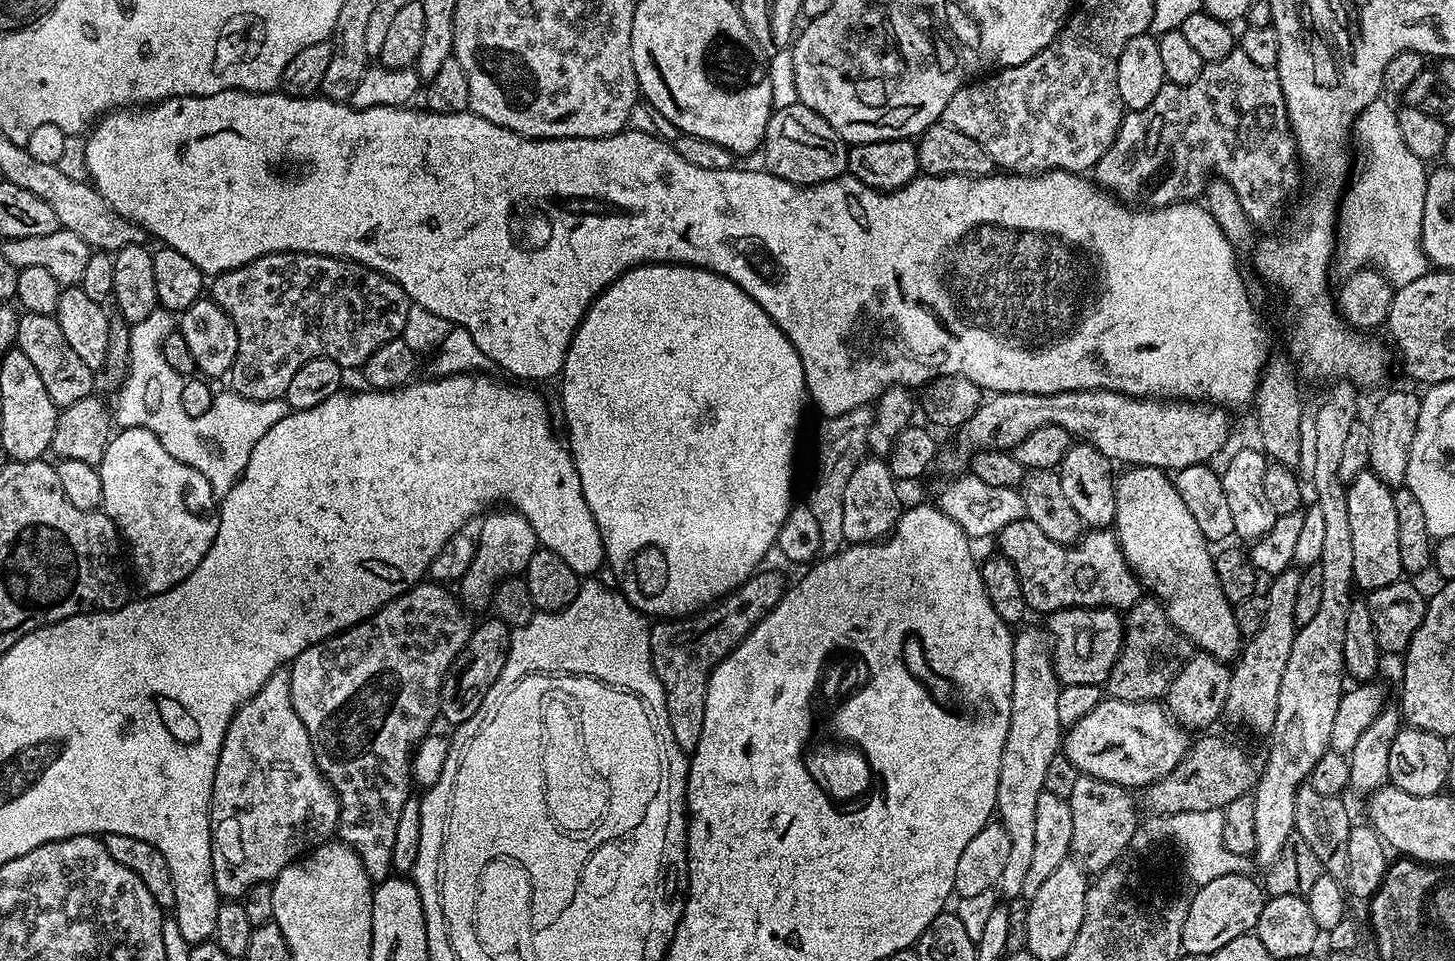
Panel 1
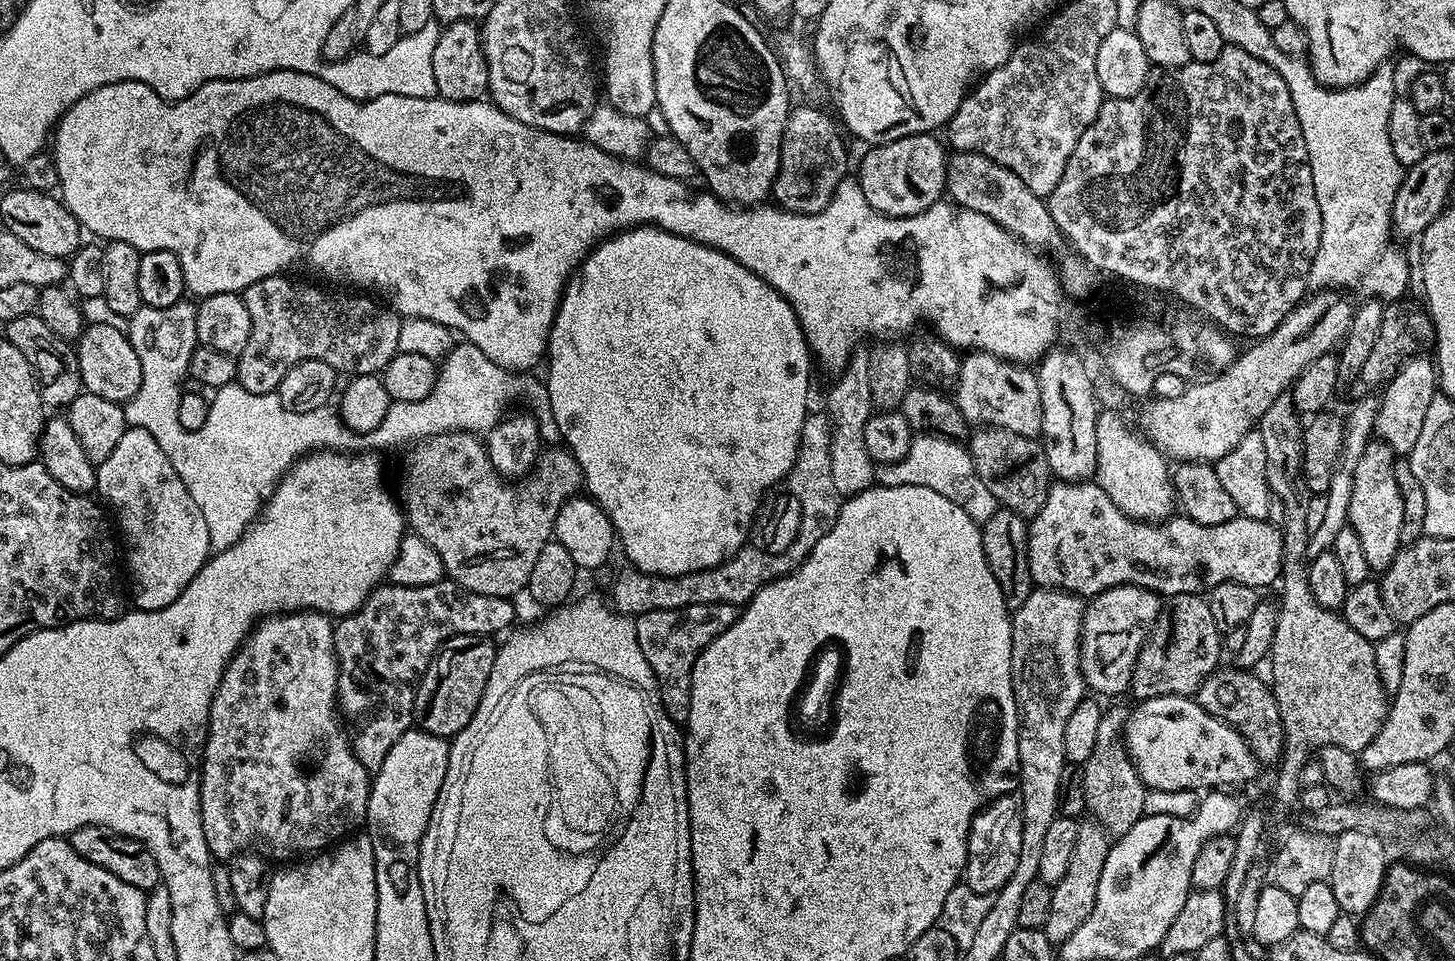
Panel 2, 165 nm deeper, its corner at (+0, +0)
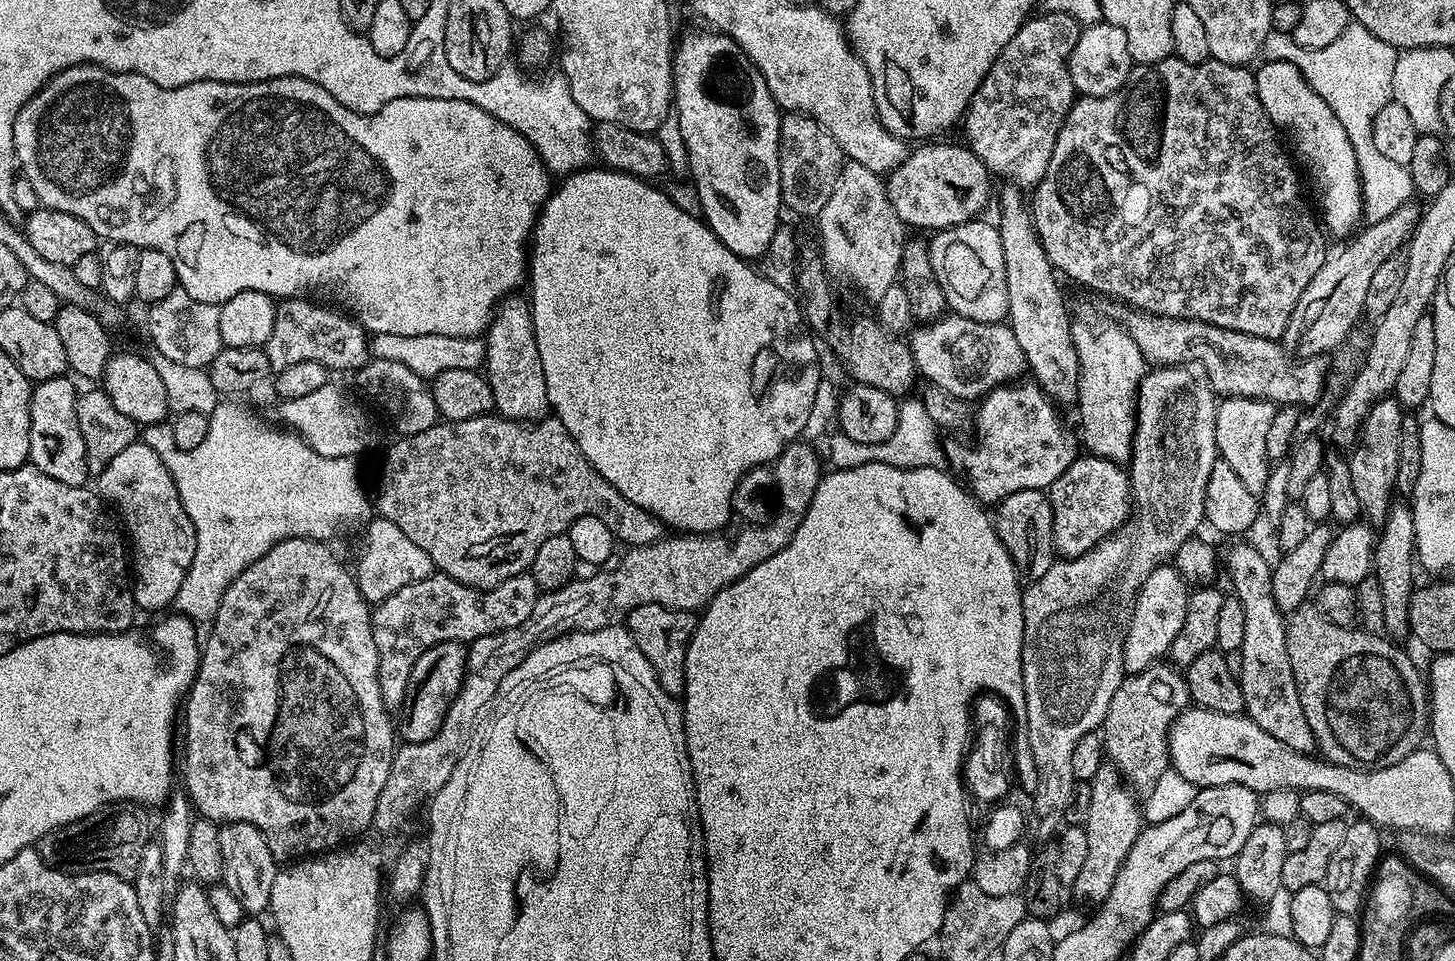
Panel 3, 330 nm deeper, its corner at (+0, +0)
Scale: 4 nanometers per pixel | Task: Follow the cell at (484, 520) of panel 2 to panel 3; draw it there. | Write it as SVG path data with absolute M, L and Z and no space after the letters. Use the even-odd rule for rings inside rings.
M499 414L475 416L465 420L444 420L430 426L430 430L422 430L413 436L400 436L397 441L397 444L389 446L388 453L384 456L384 465L380 468L380 481L376 484L376 496L374 492L375 511L377 508L380 511L377 513L383 519L394 522L394 526L398 526L398 530L402 530L402 534L406 534L406 538L410 538L410 542L422 546L422 550L426 550L426 554L430 554L433 569L439 570L443 575L454 578L471 588L496 588L510 578L525 575L531 569L534 554L538 554L542 542L546 542L546 538L551 536L565 535L568 527L583 516L596 516L601 522L606 522L606 530L610 530L613 537L619 543L621 540L624 546L641 548L647 544L657 544L659 540L665 539L666 528L660 523L658 517L653 512L642 510L642 506L634 506L634 502L630 502L630 498L622 498L622 494L618 494L618 490L614 490L614 486L610 486L610 482L606 482L606 478L602 478L602 474L598 474L598 470L594 470L594 466L590 466L586 454L582 454L582 450L578 450L578 442L574 442L574 438L570 438L566 426L562 426L562 422L554 414L531 422L507 420L505 416Z

